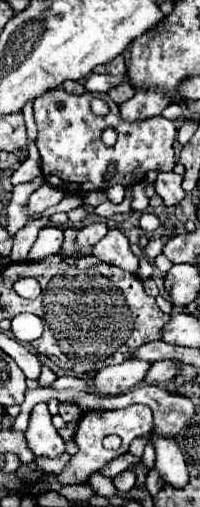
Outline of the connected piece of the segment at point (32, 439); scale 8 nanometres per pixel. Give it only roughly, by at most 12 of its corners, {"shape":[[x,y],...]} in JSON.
{"shape":[[48,404],[30,412],[24,432],[34,456],[60,456],[64,440],[52,426]]}

